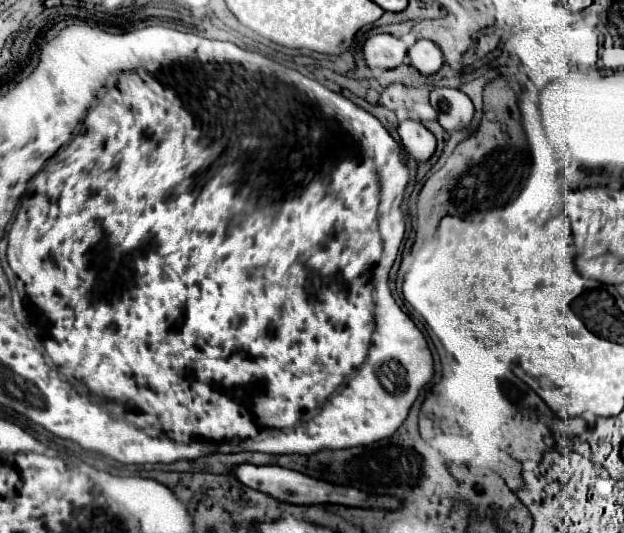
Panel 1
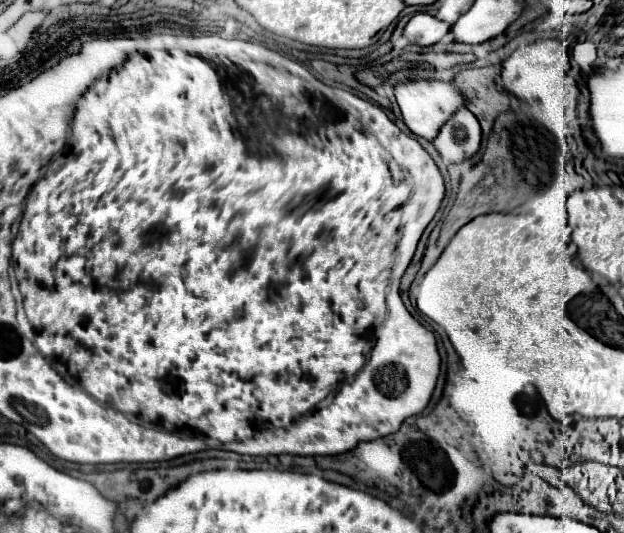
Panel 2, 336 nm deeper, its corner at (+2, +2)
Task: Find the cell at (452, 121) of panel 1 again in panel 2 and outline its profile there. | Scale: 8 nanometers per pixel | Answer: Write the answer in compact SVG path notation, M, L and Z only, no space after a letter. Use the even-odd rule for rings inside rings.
M461 106L443 124L433 144L441 156L447 156L451 162L461 162L465 158L471 158L479 150L481 126L477 118Z

